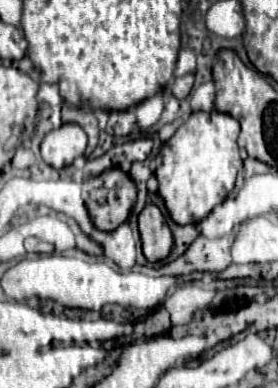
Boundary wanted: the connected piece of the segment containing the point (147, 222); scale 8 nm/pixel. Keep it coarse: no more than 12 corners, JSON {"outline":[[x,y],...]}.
{"outline":[[156,204],[138,216],[148,262],[164,260],[172,232]]}

